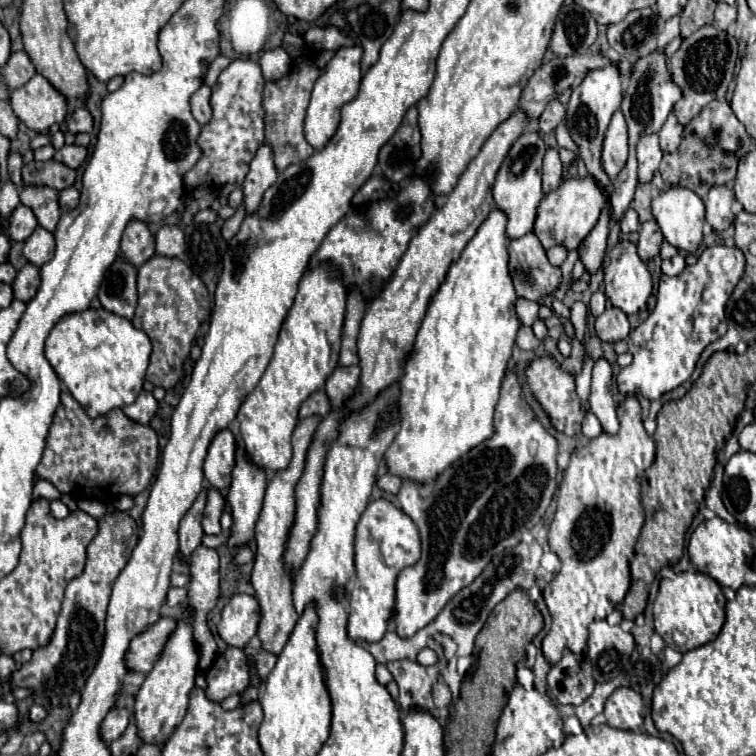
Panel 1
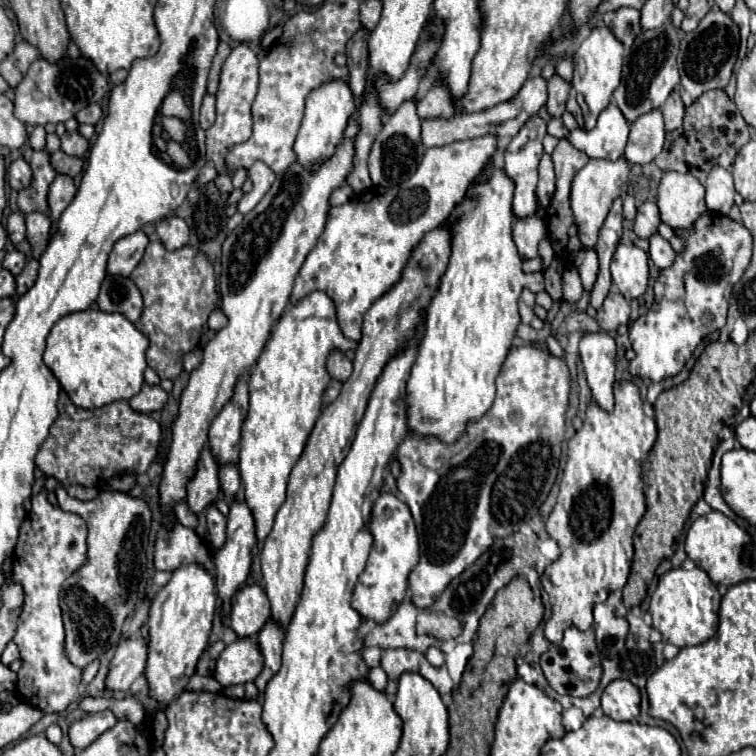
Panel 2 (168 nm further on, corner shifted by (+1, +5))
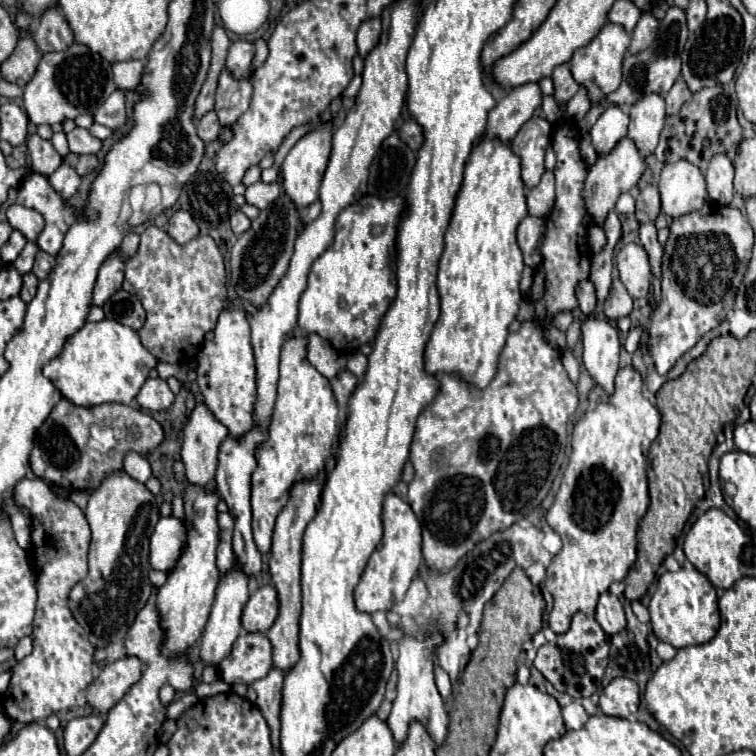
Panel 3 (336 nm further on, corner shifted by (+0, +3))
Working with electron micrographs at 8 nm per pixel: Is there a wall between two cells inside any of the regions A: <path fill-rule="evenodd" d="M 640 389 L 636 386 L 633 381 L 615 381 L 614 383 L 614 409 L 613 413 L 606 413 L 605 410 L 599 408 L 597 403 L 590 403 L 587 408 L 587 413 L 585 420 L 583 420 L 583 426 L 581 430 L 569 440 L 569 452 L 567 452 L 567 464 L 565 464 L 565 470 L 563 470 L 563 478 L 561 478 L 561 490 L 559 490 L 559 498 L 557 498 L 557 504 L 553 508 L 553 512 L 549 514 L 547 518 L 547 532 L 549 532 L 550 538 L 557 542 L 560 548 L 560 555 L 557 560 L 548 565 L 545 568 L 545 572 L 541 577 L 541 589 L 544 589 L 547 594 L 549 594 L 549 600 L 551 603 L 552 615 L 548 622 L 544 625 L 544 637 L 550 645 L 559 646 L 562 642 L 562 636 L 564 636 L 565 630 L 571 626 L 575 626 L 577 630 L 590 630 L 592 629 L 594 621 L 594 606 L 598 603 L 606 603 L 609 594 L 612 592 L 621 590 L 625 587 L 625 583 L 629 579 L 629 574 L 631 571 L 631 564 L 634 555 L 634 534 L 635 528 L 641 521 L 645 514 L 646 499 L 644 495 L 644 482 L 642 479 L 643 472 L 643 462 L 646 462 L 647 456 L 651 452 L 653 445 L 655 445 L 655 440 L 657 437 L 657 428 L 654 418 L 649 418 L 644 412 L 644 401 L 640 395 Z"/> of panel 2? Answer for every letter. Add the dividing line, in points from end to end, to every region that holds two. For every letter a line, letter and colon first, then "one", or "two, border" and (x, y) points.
A: one

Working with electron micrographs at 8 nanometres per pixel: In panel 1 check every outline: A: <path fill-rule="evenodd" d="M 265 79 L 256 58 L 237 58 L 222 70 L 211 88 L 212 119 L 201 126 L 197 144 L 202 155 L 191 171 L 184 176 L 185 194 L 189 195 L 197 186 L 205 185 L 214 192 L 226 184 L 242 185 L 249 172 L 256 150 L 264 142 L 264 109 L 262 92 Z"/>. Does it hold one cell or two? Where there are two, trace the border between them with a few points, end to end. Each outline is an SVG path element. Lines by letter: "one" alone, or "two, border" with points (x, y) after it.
A: one

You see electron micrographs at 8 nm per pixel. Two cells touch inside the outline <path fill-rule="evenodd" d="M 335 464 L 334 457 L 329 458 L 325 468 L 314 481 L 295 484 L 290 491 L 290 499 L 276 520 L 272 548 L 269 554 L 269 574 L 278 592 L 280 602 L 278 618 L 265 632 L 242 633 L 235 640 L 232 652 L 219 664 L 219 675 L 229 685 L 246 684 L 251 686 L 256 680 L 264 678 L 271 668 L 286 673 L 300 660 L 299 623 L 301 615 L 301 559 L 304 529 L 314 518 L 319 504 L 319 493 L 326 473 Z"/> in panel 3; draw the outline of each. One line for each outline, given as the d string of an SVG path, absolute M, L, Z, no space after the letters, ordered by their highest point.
M334 457L329 458L325 468L314 481L295 484L290 491L290 499L276 520L272 548L269 554L269 574L278 592L280 602L278 618L268 630L267 635L273 646L273 668L286 673L300 660L299 623L301 615L301 559L304 529L314 518L319 504L319 493L326 473L335 464Z
M247 632L242 633L235 640L232 652L219 664L219 675L229 685L246 684L251 686L256 680L264 678L273 668L273 646L267 633Z

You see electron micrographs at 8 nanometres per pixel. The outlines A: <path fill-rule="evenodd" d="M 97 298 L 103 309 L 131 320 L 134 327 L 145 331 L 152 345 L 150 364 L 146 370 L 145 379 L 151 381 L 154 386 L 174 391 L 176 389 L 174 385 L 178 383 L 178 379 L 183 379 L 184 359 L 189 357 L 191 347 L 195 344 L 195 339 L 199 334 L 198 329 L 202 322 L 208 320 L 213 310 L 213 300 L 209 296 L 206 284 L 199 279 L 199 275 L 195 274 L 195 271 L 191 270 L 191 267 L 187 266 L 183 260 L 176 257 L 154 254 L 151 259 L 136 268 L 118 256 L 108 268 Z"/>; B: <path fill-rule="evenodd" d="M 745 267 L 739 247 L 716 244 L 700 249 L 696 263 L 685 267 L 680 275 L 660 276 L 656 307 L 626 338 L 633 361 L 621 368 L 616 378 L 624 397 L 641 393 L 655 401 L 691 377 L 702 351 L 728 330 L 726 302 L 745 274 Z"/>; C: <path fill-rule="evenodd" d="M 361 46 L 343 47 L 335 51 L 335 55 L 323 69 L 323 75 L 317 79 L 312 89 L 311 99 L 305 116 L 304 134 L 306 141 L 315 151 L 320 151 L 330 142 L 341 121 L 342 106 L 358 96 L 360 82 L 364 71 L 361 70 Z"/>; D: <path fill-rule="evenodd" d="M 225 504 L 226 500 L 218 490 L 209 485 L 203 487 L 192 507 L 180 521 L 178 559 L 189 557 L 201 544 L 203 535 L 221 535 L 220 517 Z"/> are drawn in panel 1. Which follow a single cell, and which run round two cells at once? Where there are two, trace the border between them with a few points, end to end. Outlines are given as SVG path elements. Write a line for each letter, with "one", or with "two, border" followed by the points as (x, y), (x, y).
A: two, border (137, 268), (137, 303), (131, 320)
B: one
C: one
D: two, border (210, 487), (200, 521), (205, 533)

